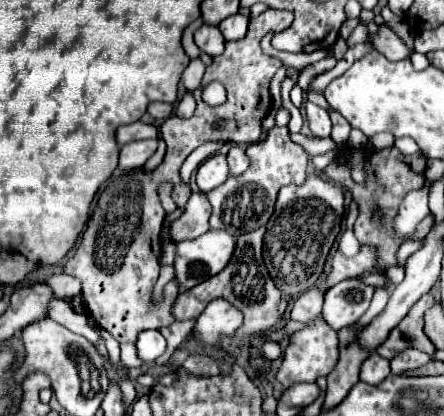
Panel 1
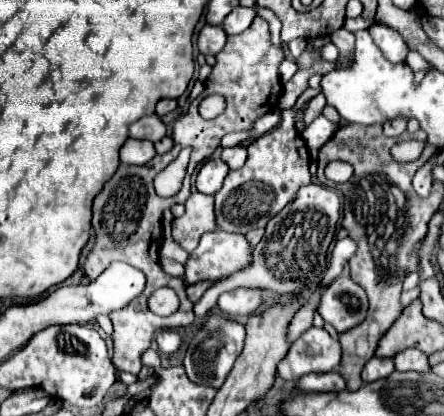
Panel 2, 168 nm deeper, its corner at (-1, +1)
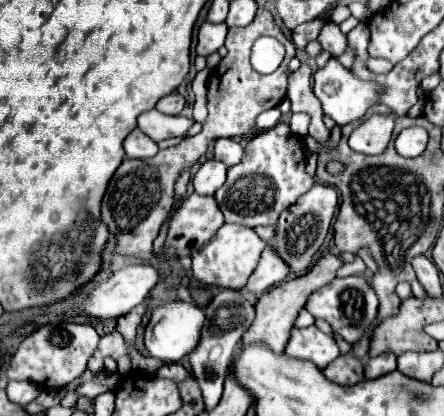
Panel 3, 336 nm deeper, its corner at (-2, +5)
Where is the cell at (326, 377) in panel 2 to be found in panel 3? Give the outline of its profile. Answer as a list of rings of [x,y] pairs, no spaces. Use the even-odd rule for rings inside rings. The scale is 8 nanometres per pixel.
[[[346,353],[328,365],[324,375],[338,385],[354,385],[364,379],[364,365],[354,353]]]

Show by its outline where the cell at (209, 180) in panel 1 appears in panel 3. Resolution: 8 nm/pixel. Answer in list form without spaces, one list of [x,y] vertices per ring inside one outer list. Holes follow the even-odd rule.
[[[210,159],[198,169],[198,173],[192,179],[192,185],[194,191],[200,195],[214,195],[216,189],[224,185],[224,181],[226,181],[226,167],[220,161]]]

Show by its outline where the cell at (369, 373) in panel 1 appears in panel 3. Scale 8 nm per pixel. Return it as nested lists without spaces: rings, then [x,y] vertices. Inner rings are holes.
[[[382,353],[374,359],[368,359],[366,363],[366,379],[376,379],[376,377],[382,377],[386,373],[392,373],[396,369],[396,355],[392,353]]]

